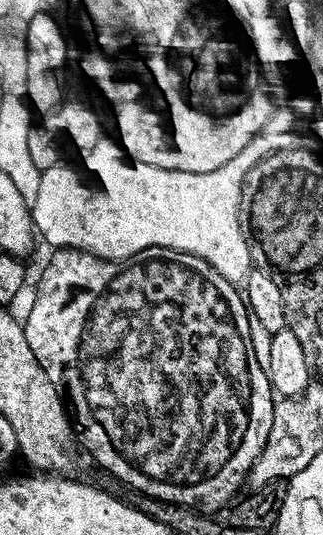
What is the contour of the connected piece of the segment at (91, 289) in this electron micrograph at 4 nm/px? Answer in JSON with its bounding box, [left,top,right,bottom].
[23,246,277,516]

